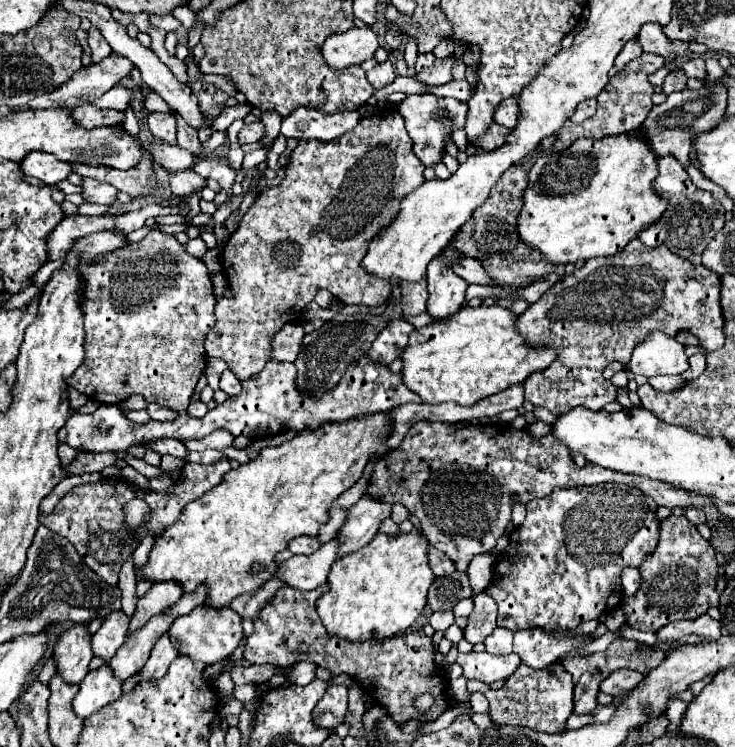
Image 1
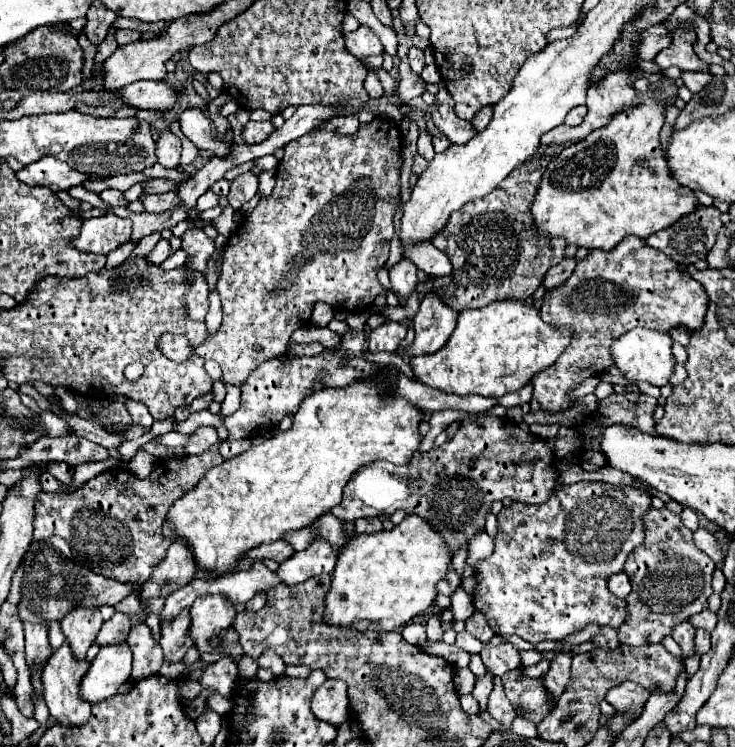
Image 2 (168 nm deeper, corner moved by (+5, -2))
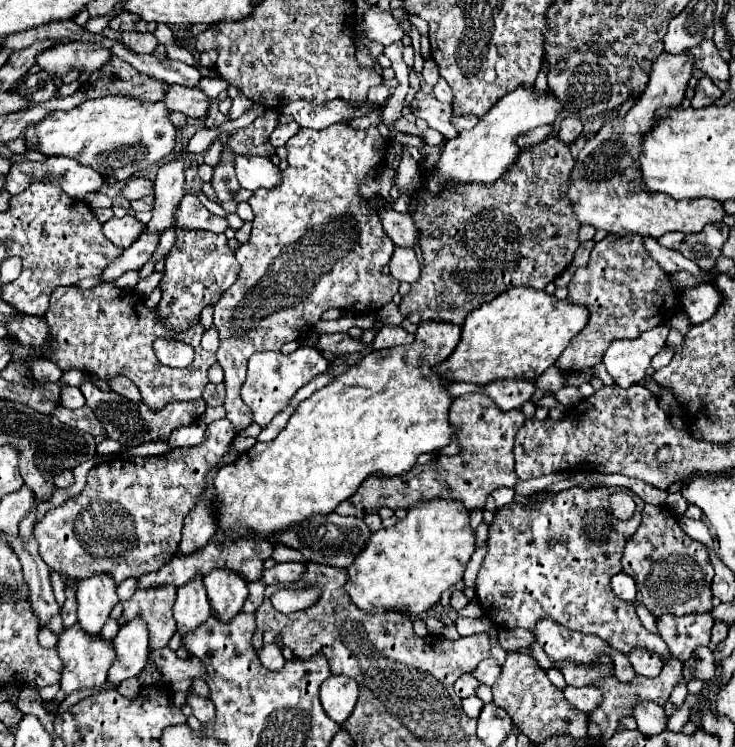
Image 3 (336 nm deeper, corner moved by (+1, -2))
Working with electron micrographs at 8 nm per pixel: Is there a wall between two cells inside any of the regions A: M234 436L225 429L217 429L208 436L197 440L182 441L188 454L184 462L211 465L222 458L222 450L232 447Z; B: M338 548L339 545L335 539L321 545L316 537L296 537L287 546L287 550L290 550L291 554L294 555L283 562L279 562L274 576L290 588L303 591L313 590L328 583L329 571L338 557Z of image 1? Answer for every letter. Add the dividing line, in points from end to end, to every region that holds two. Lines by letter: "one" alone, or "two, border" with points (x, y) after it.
A: two, border (188, 451), (204, 450), (207, 448), (221, 451)
B: two, border (321, 545), (308, 555), (294, 555)

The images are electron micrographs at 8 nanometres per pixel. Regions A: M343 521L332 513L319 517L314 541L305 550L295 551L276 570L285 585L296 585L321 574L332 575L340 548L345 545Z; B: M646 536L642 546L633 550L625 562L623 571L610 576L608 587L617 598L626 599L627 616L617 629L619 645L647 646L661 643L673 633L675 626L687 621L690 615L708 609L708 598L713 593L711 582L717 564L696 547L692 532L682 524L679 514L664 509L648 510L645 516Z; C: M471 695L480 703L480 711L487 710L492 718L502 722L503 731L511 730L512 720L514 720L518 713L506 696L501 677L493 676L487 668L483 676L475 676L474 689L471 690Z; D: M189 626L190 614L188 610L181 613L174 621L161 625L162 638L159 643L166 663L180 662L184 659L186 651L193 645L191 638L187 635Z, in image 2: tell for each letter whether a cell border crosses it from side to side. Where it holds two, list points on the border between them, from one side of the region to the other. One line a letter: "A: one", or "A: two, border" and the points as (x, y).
A: two, border (316, 537), (325, 537), (339, 548)
B: two, border (623, 570), (630, 584), (630, 590), (625, 598)
C: two, border (493, 676), (491, 690), (486, 698), (486, 709)
D: one

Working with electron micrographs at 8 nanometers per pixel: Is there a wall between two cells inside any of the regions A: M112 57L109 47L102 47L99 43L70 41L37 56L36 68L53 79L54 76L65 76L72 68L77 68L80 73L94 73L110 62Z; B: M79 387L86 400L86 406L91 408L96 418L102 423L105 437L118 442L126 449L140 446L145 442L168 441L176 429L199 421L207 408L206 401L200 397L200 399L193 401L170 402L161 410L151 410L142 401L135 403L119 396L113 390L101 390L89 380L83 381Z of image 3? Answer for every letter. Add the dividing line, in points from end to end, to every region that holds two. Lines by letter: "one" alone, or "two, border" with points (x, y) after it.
A: one
B: one

